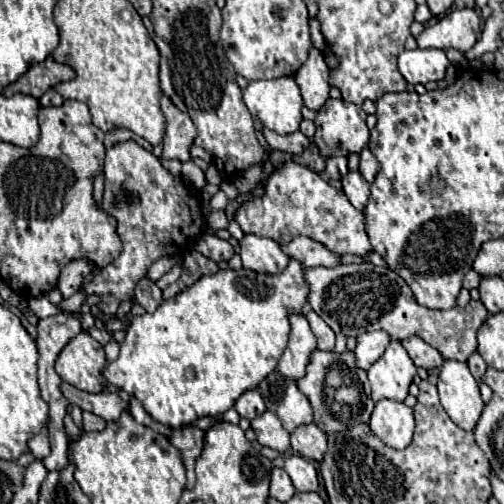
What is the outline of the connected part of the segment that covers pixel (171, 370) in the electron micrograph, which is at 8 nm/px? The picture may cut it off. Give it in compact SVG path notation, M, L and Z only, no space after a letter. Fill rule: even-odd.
M290 259L288 267L278 275L250 269L240 269L238 273L234 269L220 269L214 275L204 275L174 299L164 301L154 313L132 319L126 341L120 345L120 355L106 365L104 379L134 395L152 419L168 427L182 427L206 415L222 415L244 391L258 387L276 369L290 333L288 315L302 311L308 293L304 267L296 259Z

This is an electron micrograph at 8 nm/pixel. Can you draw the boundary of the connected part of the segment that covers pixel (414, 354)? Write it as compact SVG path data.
M410 337L410 339L402 341L402 343L408 349L408 353L410 353L410 357L412 357L416 367L424 367L426 371L442 367L444 357L432 345L428 345L426 341L422 341L418 337Z

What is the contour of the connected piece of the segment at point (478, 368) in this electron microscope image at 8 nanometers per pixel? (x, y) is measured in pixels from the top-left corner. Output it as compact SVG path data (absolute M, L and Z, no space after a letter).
M472 353L470 357L468 357L468 367L470 367L470 371L472 371L472 375L476 377L476 381L480 381L482 379L482 375L486 373L486 361L480 357L480 353Z

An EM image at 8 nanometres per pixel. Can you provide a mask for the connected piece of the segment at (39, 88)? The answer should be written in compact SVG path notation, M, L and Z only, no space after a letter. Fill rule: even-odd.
M49 56L44 63L32 65L16 83L8 85L4 95L12 97L16 93L26 93L26 95L42 97L50 87L54 87L56 83L62 83L62 81L70 81L70 79L74 79L74 75L76 73L70 65L56 63Z

